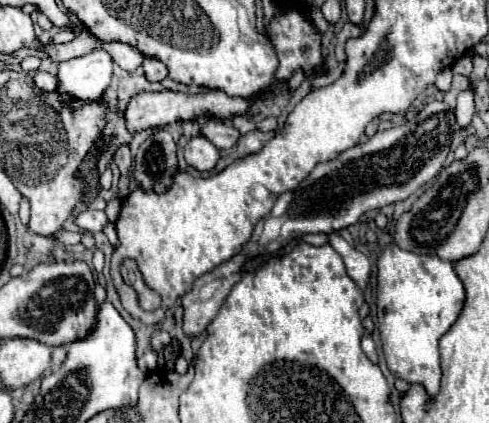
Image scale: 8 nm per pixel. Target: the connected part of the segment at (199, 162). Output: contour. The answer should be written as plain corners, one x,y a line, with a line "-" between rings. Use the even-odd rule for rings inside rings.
203,135
191,137
183,151
185,151
185,161
197,171
211,171
219,161
219,149

